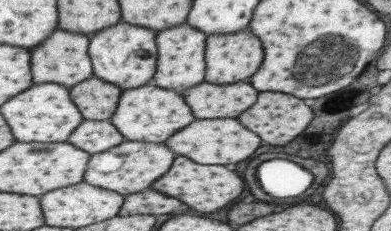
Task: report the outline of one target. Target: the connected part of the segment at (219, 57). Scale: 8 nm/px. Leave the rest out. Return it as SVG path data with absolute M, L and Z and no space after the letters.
M249 26L237 33L226 33L206 36L206 76L204 79L215 85L227 85L237 81L249 81L251 75L255 75L264 60L264 49L261 40L249 31Z

